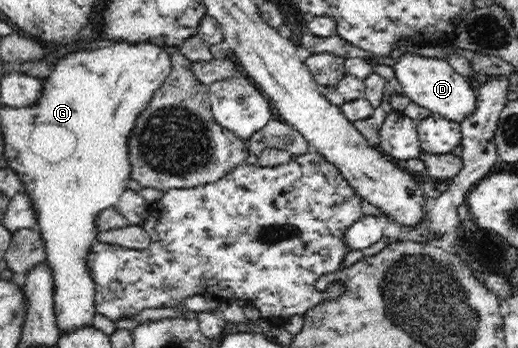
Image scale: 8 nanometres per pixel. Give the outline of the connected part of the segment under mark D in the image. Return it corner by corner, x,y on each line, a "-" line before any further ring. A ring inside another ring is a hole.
404,50
396,59
389,61
389,65
394,69
395,78
401,83
404,93
411,101
429,109
433,115
461,123
475,112
476,90
466,76
460,75
446,59
426,57

